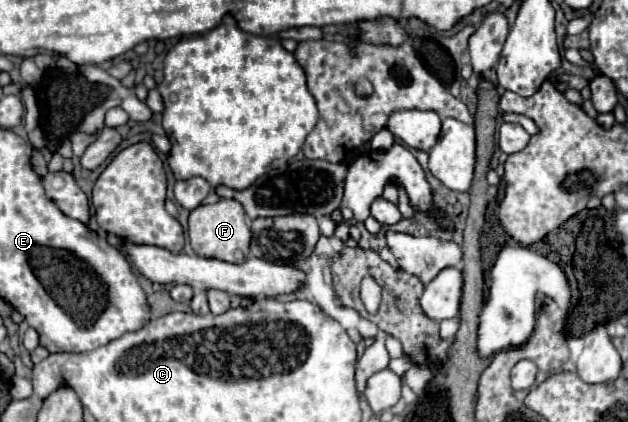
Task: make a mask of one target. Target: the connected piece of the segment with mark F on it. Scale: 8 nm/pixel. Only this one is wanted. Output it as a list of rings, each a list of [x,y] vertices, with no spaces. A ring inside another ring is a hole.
[[[220,199],[218,203],[212,203],[212,205],[200,205],[198,209],[190,213],[188,225],[190,225],[188,235],[190,235],[192,249],[200,257],[214,257],[214,259],[230,261],[230,263],[246,261],[252,233],[246,223],[246,213],[238,201]]]

